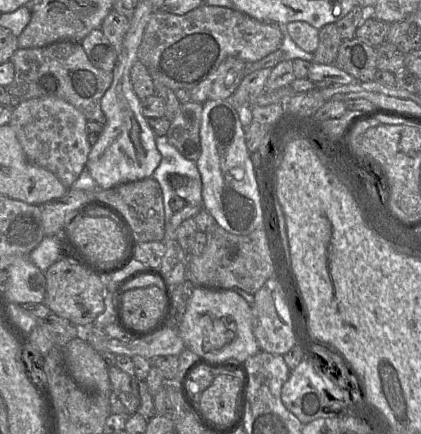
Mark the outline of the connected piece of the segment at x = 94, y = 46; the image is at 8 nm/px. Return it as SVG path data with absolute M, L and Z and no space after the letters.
M100 28L92 30L81 41L81 45L90 62L95 67L113 72L118 59L118 53Z

